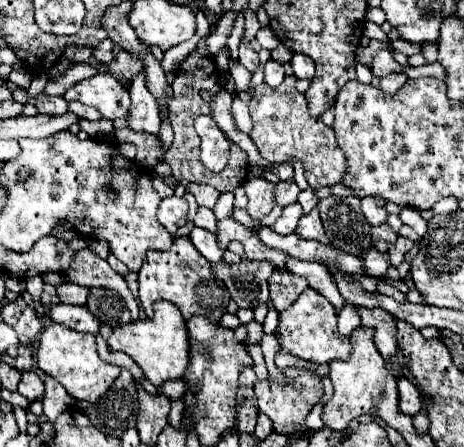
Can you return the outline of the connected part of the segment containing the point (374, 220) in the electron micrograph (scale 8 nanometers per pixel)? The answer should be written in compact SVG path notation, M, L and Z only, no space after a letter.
M366 196L366 198L362 198L362 212L364 212L366 220L372 226L378 226L378 224L386 222L388 212L386 212L384 204L386 204L386 200L382 200L380 196Z

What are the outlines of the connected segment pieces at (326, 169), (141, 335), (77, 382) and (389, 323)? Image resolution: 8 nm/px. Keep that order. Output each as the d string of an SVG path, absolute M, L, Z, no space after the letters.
M286 76L278 88L268 84L258 84L250 88L250 118L252 118L252 132L250 138L256 144L260 156L264 156L272 164L290 164L290 160L298 160L304 166L306 180L310 188L318 190L322 186L332 186L342 182L346 158L338 148L334 138L334 130L328 128L320 118L310 116L308 102L304 94L296 90L296 76Z
M160 300L154 304L152 318L116 326L108 338L108 350L128 354L142 368L146 380L150 380L156 388L166 380L178 380L186 374L188 366L188 332L184 318L174 304Z
M50 324L42 330L36 348L36 366L44 374L58 380L66 392L76 400L96 402L118 378L120 368L104 362L96 352L96 338L82 332L74 332L62 324Z
M358 308L358 316L364 326L374 328L374 344L382 358L386 362L394 360L394 354L398 350L398 340L396 340L396 326L392 314L388 314L382 308Z

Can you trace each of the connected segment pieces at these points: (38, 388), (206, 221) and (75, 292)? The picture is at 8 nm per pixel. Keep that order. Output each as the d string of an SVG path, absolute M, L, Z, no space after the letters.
M32 370L24 372L20 386L18 386L18 392L30 400L36 400L44 392L44 382L40 380L40 376L36 372L32 372Z
M198 208L196 218L194 218L194 226L204 228L208 232L216 232L216 216L214 216L214 212L208 210L208 208Z
M62 282L58 286L58 298L60 298L62 304L84 306L86 296L88 296L88 288L84 288L84 286L76 286L76 284L70 284L70 282Z

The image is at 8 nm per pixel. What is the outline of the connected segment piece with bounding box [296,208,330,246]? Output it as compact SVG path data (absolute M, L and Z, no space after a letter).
M314 208L310 214L306 214L306 216L300 218L298 228L296 228L296 234L298 234L298 238L302 238L302 240L318 240L320 244L330 246L330 240L326 240L324 228L322 228L322 222L320 222L318 208Z

